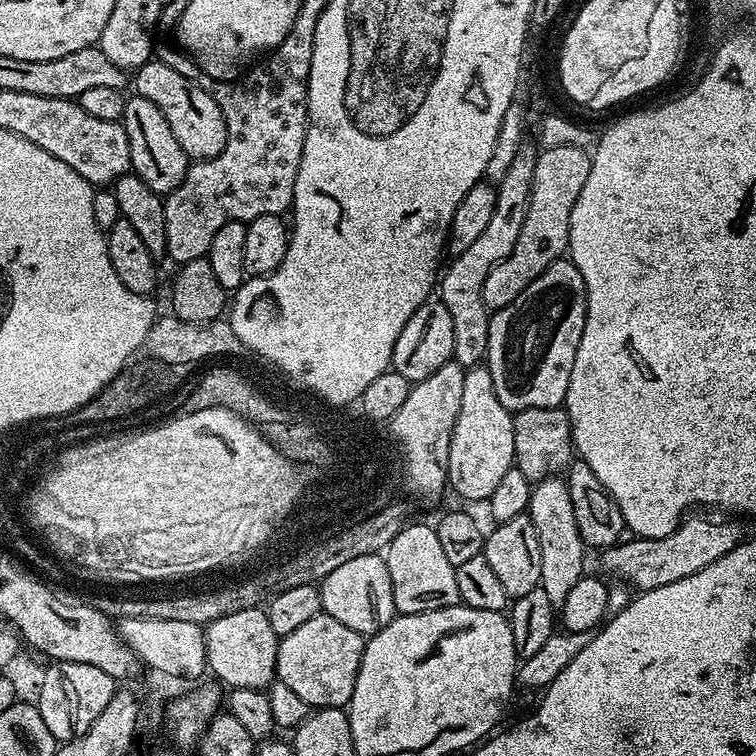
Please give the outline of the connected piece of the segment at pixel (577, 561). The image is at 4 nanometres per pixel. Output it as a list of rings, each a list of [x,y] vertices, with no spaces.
[[[554,475],[547,480],[535,481],[526,514],[538,530],[538,551],[542,558],[540,588],[546,590],[546,598],[550,598],[552,605],[558,606],[566,602],[566,594],[570,594],[571,587],[586,575],[586,545],[582,534],[578,534],[578,522],[574,518],[574,502],[570,502],[567,479]]]

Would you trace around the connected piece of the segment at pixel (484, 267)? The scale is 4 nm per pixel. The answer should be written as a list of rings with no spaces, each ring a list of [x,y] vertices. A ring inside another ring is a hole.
[[[521,146],[514,162],[510,162],[506,174],[495,185],[496,201],[494,202],[494,215],[490,217],[490,222],[486,230],[467,248],[462,250],[462,254],[452,256],[452,265],[443,269],[438,280],[438,298],[450,310],[450,319],[454,322],[454,354],[452,359],[456,360],[464,369],[475,368],[481,365],[488,355],[488,335],[490,334],[490,310],[482,298],[482,286],[486,282],[486,274],[494,270],[494,266],[499,260],[504,260],[514,250],[514,242],[518,242],[518,234],[522,234],[522,222],[526,222],[526,210],[530,206],[530,194],[532,193],[532,183],[534,182],[534,166],[536,165],[537,149]]]

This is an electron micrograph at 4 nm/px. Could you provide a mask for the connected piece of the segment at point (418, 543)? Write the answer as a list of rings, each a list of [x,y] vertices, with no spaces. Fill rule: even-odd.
[[[408,522],[397,537],[388,544],[383,557],[386,562],[386,570],[390,570],[390,586],[394,589],[394,606],[399,615],[426,614],[430,610],[442,610],[446,606],[461,603],[458,594],[456,565],[450,562],[450,558],[446,558],[446,554],[442,551],[442,542],[438,542],[438,534],[431,523]]]

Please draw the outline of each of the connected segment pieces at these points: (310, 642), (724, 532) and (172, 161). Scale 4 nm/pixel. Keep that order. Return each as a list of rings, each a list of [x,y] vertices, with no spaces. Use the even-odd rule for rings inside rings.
[[[323,614],[310,618],[310,622],[298,626],[298,630],[279,637],[276,679],[286,682],[286,686],[294,690],[294,694],[298,694],[298,698],[302,698],[302,702],[306,702],[309,709],[344,708],[354,694],[354,682],[358,678],[358,666],[362,662],[365,643],[365,637],[350,630],[350,626],[346,626],[343,622]]]
[[[685,515],[680,525],[668,536],[628,538],[603,549],[599,553],[599,571],[605,577],[612,576],[608,578],[615,578],[640,592],[649,592],[658,586],[670,586],[670,582],[690,578],[690,574],[698,574],[698,570],[710,566],[710,562],[718,562],[722,554],[730,554],[730,550],[734,550],[740,543],[742,533],[739,526],[732,521],[735,519],[711,520],[708,516],[692,515]]]
[[[132,94],[124,101],[124,119],[122,121],[126,130],[126,138],[130,142],[131,171],[150,190],[167,194],[173,192],[178,186],[182,186],[182,178],[186,178],[186,170],[189,166],[189,158],[178,146],[178,138],[170,130],[170,122],[166,122],[166,114],[150,102],[150,98]]]

